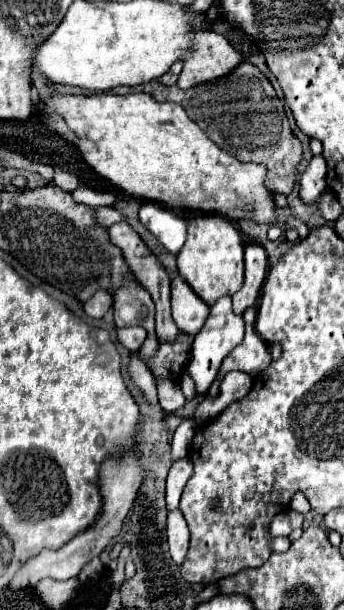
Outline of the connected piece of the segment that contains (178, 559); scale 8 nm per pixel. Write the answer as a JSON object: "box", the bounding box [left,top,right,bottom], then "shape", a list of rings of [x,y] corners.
{"box":[167,510,189,566],"shape":[[[181,510],[169,512],[167,542],[169,542],[169,552],[171,552],[173,562],[181,566],[185,562],[187,548],[189,548],[189,528],[185,524],[185,518],[181,516]]]}

